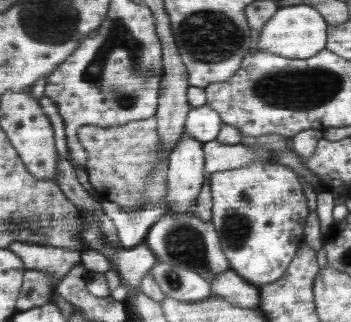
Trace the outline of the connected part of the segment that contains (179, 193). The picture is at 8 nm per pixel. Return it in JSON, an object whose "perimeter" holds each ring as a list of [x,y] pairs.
{"perimeter":[[[184,131],[168,157],[168,191],[165,197],[172,214],[188,216],[190,211],[195,211],[196,197],[202,191],[206,175],[202,144],[188,137]]]}

